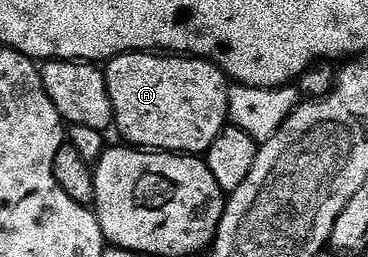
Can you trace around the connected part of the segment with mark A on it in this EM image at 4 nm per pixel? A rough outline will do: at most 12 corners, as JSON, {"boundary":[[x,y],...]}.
{"boundary":[[210,59],[106,60],[114,130],[198,156],[228,126]]}

